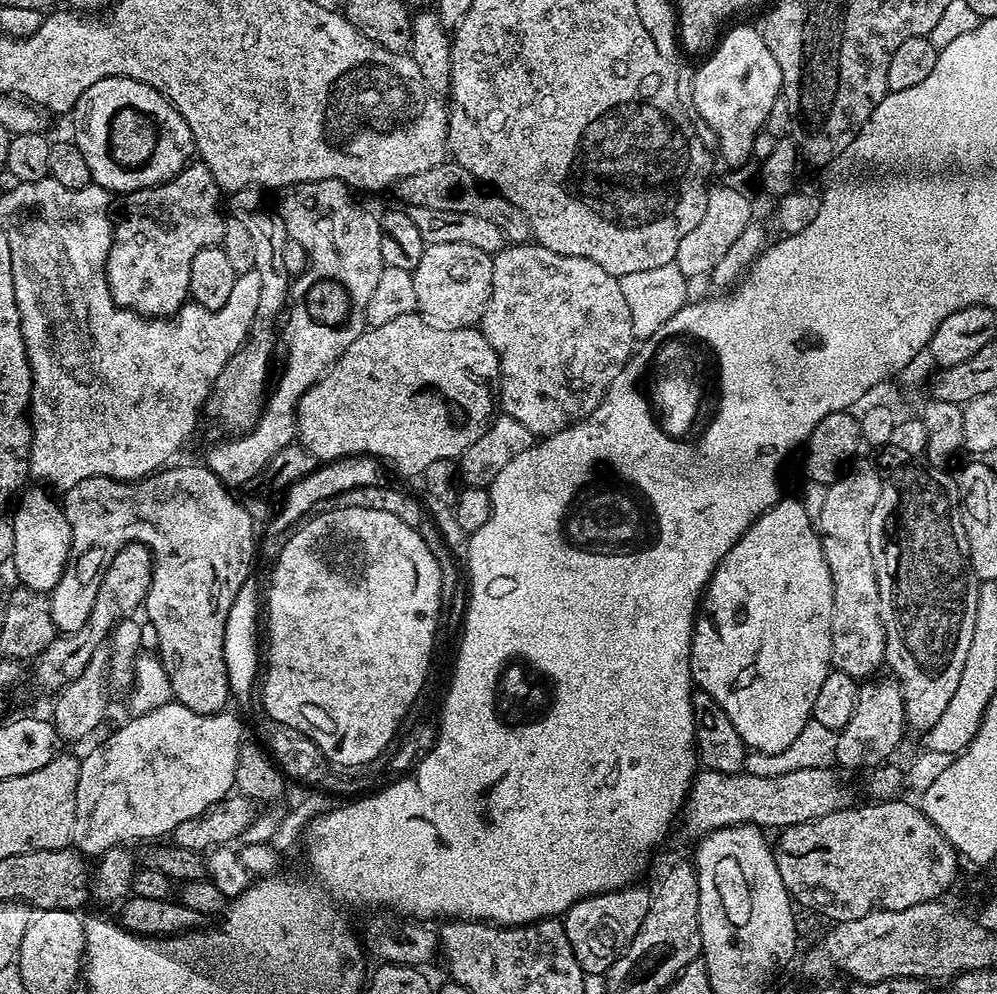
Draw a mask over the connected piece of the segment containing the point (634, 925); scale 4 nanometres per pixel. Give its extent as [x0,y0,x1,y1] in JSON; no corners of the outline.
[562,886,646,976]

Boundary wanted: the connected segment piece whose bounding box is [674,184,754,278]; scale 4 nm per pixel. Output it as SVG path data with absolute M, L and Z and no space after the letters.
M720 184L709 187L708 197L706 198L706 214L702 214L702 222L678 242L678 254L674 263L682 274L689 278L695 276L707 277L711 273L712 267L734 246L734 241L738 239L738 234L746 230L746 226L753 223L752 204L736 188L731 188L728 184Z

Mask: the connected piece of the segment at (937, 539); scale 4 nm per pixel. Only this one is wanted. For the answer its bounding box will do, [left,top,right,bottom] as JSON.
[868,418,980,734]

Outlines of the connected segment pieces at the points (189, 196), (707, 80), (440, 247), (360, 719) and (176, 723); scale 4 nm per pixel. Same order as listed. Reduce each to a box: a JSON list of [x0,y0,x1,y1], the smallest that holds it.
[[104,162,226,316],[692,23,783,164],[411,242,492,328],[262,508,446,770],[71,702,241,858]]

